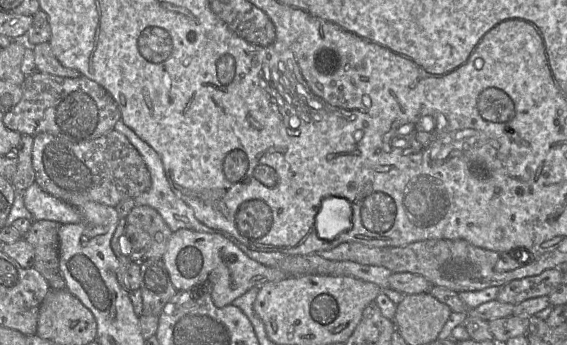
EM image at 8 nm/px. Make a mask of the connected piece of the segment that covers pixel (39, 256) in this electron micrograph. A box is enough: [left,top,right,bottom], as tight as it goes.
[23,221,65,290]

